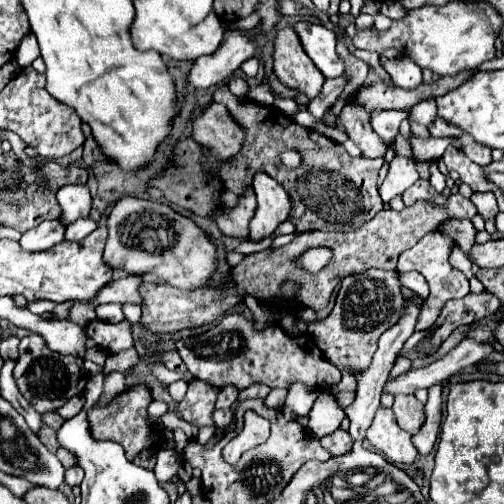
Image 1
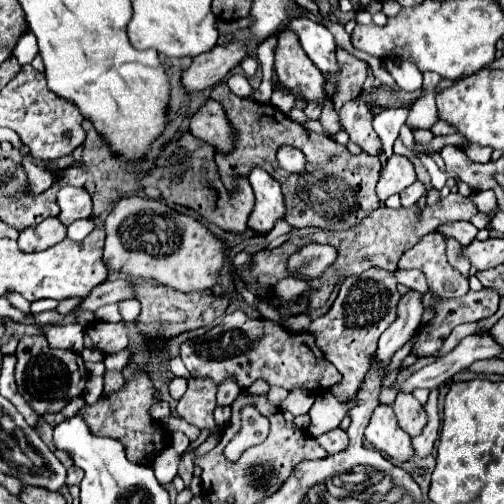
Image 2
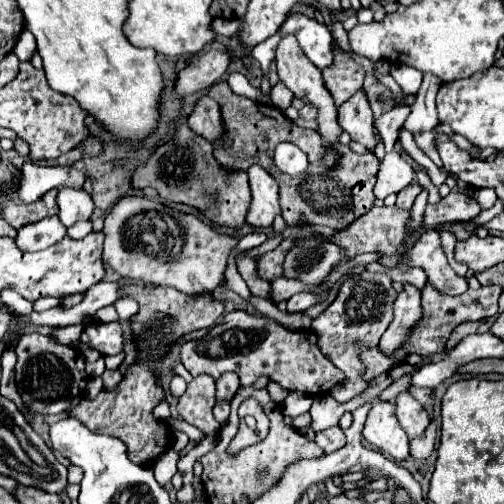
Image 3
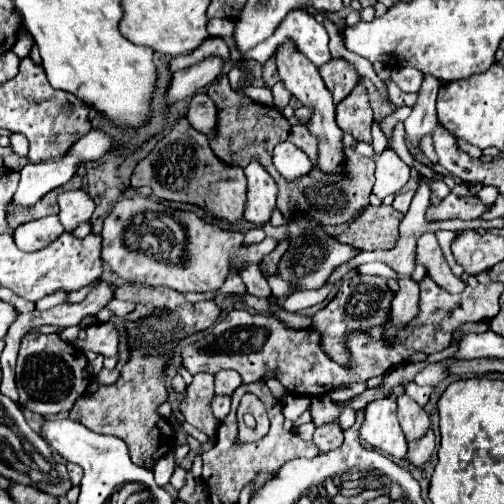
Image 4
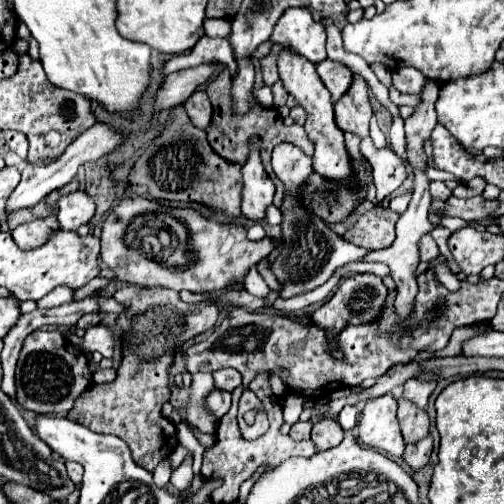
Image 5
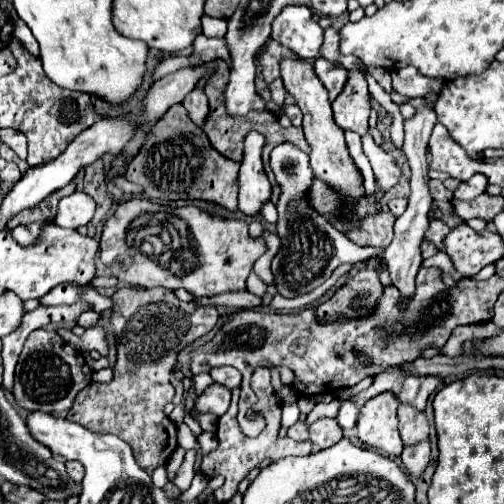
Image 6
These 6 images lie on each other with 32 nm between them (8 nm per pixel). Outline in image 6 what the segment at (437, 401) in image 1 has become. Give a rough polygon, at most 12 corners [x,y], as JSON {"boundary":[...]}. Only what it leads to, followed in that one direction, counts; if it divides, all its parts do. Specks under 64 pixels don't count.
{"boundary":[[430,442],[404,448],[408,474],[418,480],[430,464]]}

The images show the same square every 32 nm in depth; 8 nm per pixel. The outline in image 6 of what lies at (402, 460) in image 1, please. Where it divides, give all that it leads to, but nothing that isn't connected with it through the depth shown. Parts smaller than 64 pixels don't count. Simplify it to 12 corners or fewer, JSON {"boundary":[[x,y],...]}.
{"boundary":[[382,392],[360,408],[362,444],[400,456],[398,398]]}

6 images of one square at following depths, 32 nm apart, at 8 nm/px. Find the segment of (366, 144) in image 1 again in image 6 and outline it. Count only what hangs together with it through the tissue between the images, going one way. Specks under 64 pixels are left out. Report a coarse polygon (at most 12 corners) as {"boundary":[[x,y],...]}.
{"boundary":[[360,68],[348,70],[334,120],[360,136],[368,130],[370,92]]}

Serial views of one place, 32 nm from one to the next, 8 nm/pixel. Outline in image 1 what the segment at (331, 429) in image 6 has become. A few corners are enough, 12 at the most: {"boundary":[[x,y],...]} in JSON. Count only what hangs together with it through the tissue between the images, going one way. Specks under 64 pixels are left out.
{"boundary":[[346,430],[322,436],[322,444],[332,456],[348,452],[352,440]]}

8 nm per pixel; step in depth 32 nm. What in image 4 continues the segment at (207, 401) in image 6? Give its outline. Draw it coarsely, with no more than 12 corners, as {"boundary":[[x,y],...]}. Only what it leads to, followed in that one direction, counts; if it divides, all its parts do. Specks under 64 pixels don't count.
{"boundary":[[214,396],[214,416],[222,420],[230,412],[230,396]]}

